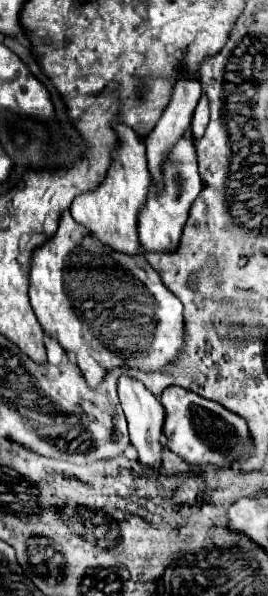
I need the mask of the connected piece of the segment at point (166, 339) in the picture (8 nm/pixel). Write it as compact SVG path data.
M63 213L59 231L33 253L31 307L41 323L43 331L57 339L65 351L73 351L77 365L91 389L103 383L107 371L113 367L135 367L145 373L155 373L173 363L185 347L185 323L183 303L163 285L159 273L147 263L143 255L123 255L103 243L95 241L79 223L73 221L71 213Z

